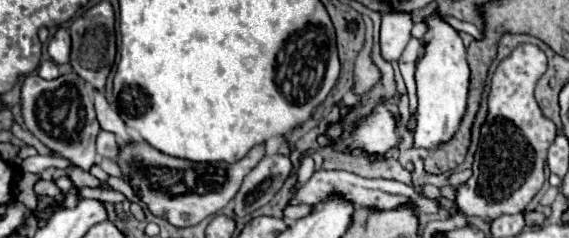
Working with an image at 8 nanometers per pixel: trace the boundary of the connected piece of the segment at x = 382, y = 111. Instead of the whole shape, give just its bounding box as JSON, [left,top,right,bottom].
[348,105,400,155]

